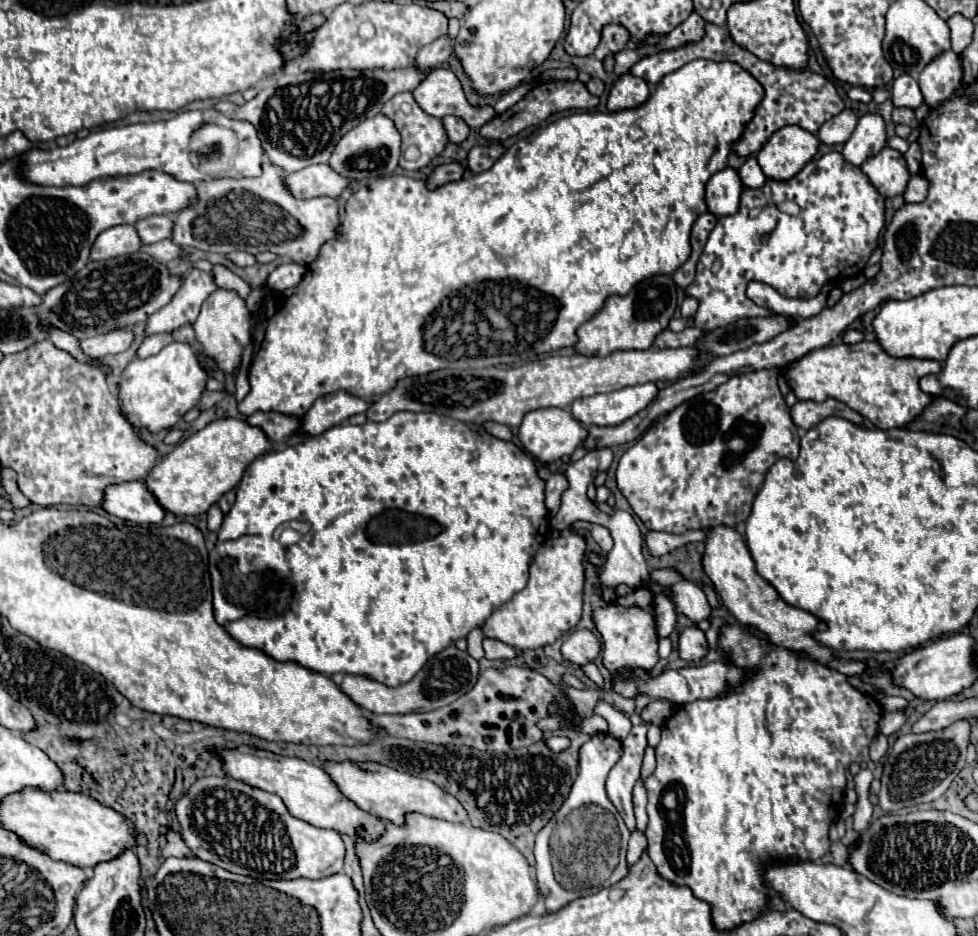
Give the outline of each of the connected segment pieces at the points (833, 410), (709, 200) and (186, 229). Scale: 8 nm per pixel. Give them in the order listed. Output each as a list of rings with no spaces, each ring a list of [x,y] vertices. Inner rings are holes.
[[[828,398],[824,402],[812,402],[812,400],[796,402],[796,406],[790,408],[790,412],[792,412],[794,424],[804,430],[810,430],[812,426],[820,424],[822,420],[826,420],[830,416],[842,416],[858,426],[862,426],[862,422],[864,422],[864,418],[856,410],[848,408],[844,402],[838,402],[834,398]]]
[[[724,168],[716,172],[706,184],[706,206],[716,218],[732,216],[740,204],[742,182],[734,168]]]
[[[262,162],[262,176],[258,178],[216,178],[194,182],[194,186],[196,202],[174,214],[174,244],[218,254],[234,250],[258,254],[270,250],[298,264],[308,264],[316,258],[320,246],[336,234],[338,202],[328,196],[312,200],[294,198],[284,186],[282,170],[272,162]],[[280,210],[286,216],[280,216]]]

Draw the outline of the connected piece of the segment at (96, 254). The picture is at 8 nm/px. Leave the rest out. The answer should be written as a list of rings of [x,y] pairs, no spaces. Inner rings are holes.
[[[122,224],[122,226],[112,226],[104,232],[98,234],[92,250],[90,250],[90,260],[108,260],[116,258],[120,254],[132,254],[142,246],[136,228]]]

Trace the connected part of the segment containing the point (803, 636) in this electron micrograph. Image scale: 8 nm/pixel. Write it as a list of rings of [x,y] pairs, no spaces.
[[[712,526],[706,532],[706,544],[704,544],[704,554],[702,554],[702,566],[704,572],[708,574],[708,578],[712,580],[718,596],[722,598],[722,604],[726,606],[726,610],[740,622],[740,624],[750,624],[760,628],[774,644],[784,646],[788,650],[804,650],[808,652],[814,660],[818,660],[820,664],[828,664],[830,668],[840,670],[842,674],[862,674],[864,670],[864,662],[850,662],[850,660],[838,660],[832,656],[830,648],[820,646],[814,638],[812,632],[816,630],[824,630],[824,624],[814,618],[812,614],[788,606],[778,592],[774,590],[774,586],[770,586],[766,580],[762,580],[756,570],[754,570],[754,560],[748,552],[748,546],[744,542],[744,538],[740,536],[740,532],[732,526]]]

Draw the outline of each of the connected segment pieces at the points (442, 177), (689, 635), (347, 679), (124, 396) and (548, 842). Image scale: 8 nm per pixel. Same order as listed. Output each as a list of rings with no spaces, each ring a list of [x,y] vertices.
[[[450,162],[450,164],[442,164],[438,166],[432,176],[428,178],[428,182],[432,182],[432,186],[440,186],[440,182],[452,182],[452,180],[460,180],[464,174],[464,166],[460,162]]]
[[[696,626],[686,628],[680,634],[680,642],[678,642],[678,652],[682,660],[688,662],[700,662],[706,654],[708,654],[708,642],[702,630],[698,630]]]
[[[448,646],[436,656],[432,656],[424,668],[406,684],[398,688],[388,688],[380,682],[372,682],[368,678],[360,676],[344,676],[340,690],[360,708],[374,712],[374,714],[422,714],[422,712],[432,712],[442,706],[452,704],[456,698],[466,694],[478,680],[478,662],[468,654],[458,650],[456,646]]]
[[[172,342],[156,356],[132,360],[118,380],[116,396],[120,400],[122,414],[136,430],[146,428],[148,432],[160,432],[170,430],[190,408],[198,404],[206,378],[208,376],[200,368],[194,350],[188,344]]]
[[[596,734],[578,752],[578,776],[568,798],[550,822],[536,834],[536,872],[538,888],[548,912],[556,912],[578,896],[590,896],[616,884],[628,874],[626,848],[630,832],[606,794],[606,778],[620,760],[622,742],[612,734]]]

